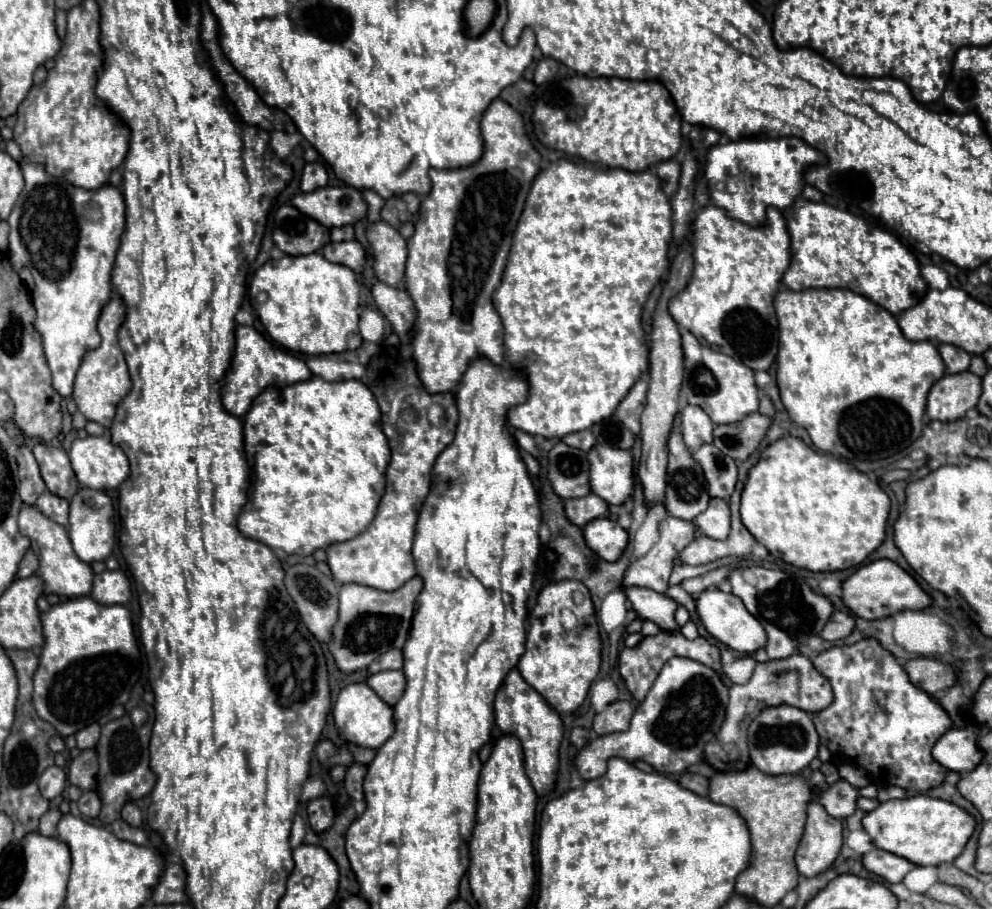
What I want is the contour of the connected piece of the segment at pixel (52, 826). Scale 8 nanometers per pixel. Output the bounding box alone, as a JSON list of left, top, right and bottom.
[38,810,60,836]

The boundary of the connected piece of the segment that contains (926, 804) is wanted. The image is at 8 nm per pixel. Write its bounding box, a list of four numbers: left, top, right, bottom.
[862,794,976,866]

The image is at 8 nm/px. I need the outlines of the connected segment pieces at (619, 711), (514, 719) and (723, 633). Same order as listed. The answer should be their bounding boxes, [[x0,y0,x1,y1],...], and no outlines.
[[592,700,632,736],[494,668,564,796],[696,588,766,654]]

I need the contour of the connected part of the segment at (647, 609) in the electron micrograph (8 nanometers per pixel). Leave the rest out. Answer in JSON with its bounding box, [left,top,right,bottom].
[622,588,678,632]

